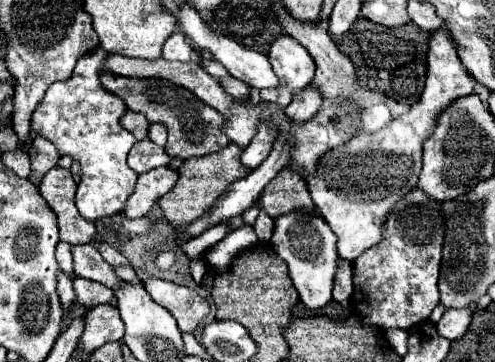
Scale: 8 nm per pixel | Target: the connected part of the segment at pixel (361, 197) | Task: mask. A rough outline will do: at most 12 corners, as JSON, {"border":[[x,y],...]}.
{"border":[[441,26],[421,100],[305,182],[343,260],[381,242],[423,140],[477,80]]}

